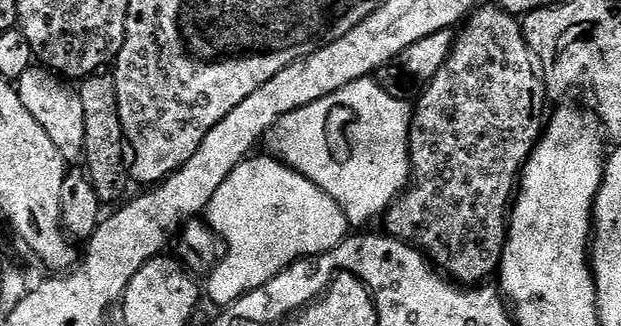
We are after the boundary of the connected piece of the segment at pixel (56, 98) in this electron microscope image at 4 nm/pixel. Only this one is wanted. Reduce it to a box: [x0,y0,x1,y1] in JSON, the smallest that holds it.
[16,65,85,164]

